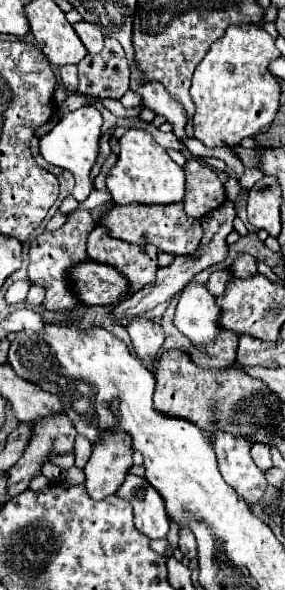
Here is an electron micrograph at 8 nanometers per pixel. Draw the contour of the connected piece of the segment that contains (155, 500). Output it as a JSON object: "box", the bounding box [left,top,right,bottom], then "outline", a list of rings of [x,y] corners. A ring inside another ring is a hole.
{"box":[121,473,169,539],"outline":[[[127,473],[121,485],[121,499],[129,501],[137,513],[135,525],[151,539],[165,539],[169,533],[169,515],[165,511],[165,501],[149,485],[145,477]]]}

